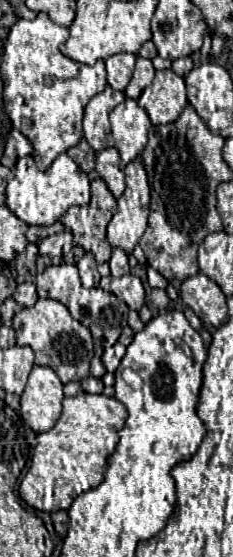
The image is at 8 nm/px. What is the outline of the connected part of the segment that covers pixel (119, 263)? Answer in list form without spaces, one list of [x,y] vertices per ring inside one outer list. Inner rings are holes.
[[[113,248],[113,254],[111,254],[111,260],[109,260],[109,266],[111,266],[111,274],[113,276],[125,276],[129,272],[129,262],[127,262],[127,254],[119,248]]]

